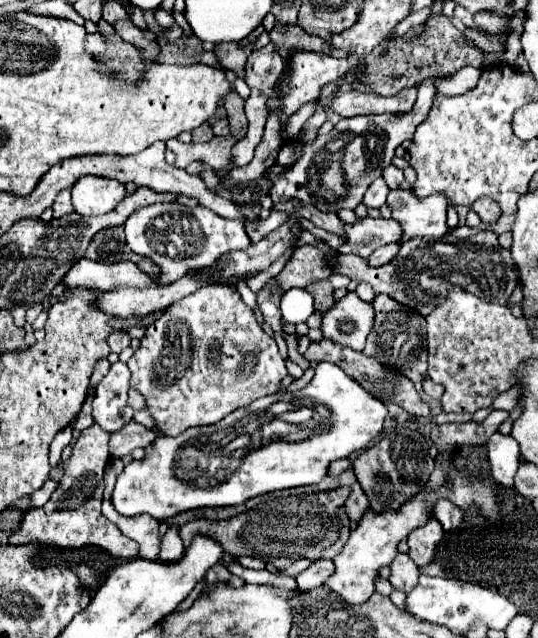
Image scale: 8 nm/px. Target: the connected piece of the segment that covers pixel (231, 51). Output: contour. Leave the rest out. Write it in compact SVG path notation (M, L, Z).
M219 43L215 49L215 55L219 57L219 61L223 63L225 69L237 73L239 77L243 77L245 73L245 61L251 55L251 43L245 47L239 47L237 43Z

